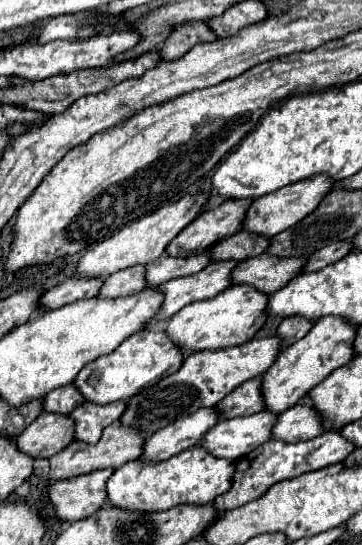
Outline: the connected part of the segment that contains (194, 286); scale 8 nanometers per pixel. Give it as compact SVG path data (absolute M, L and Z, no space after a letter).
M231 260L211 262L207 268L203 268L203 272L161 284L157 290L163 294L163 304L159 312L143 326L143 330L151 330L157 322L169 320L175 312L179 312L187 304L213 298L225 288L229 288L229 274L231 268L235 268L235 264L237 262Z

